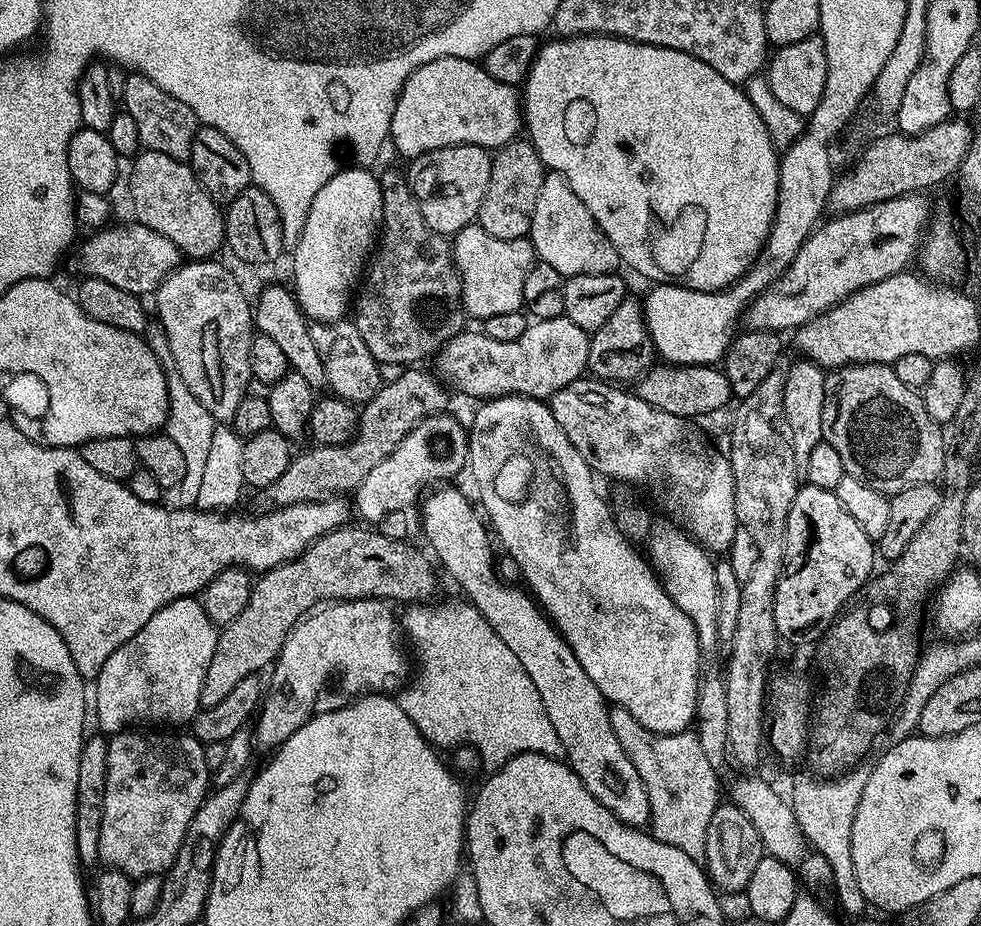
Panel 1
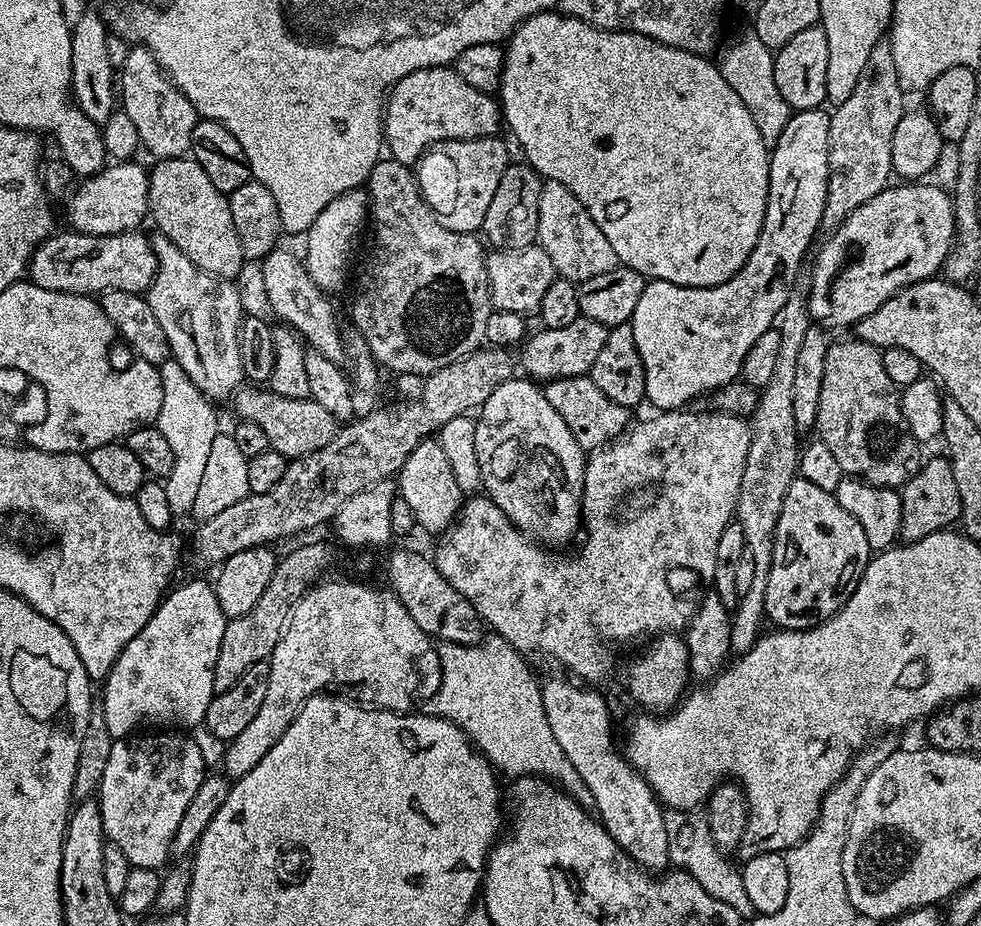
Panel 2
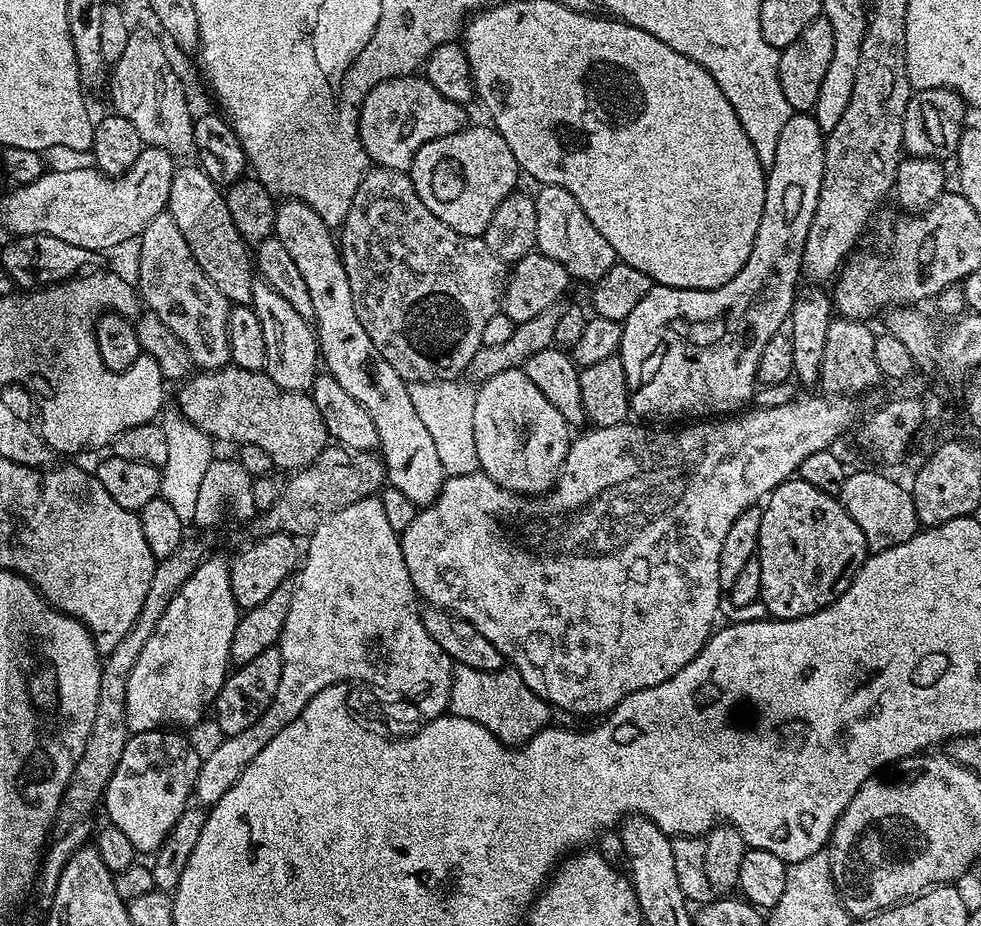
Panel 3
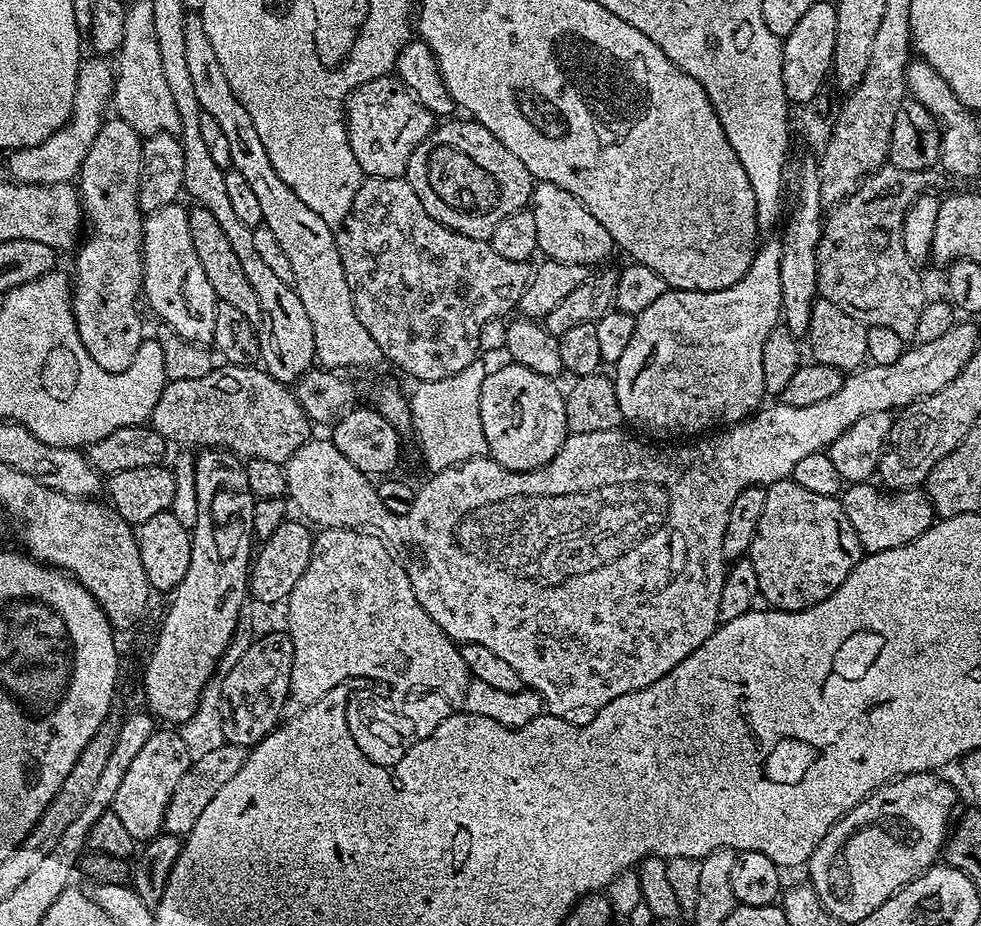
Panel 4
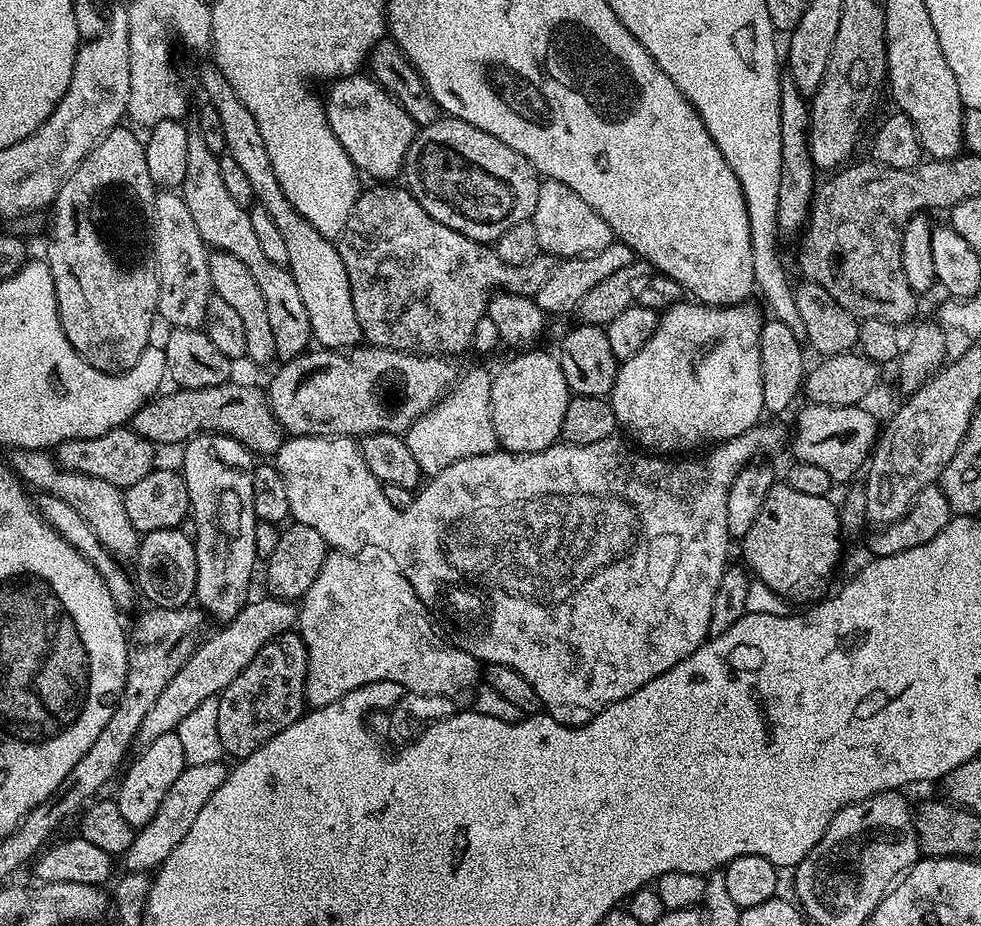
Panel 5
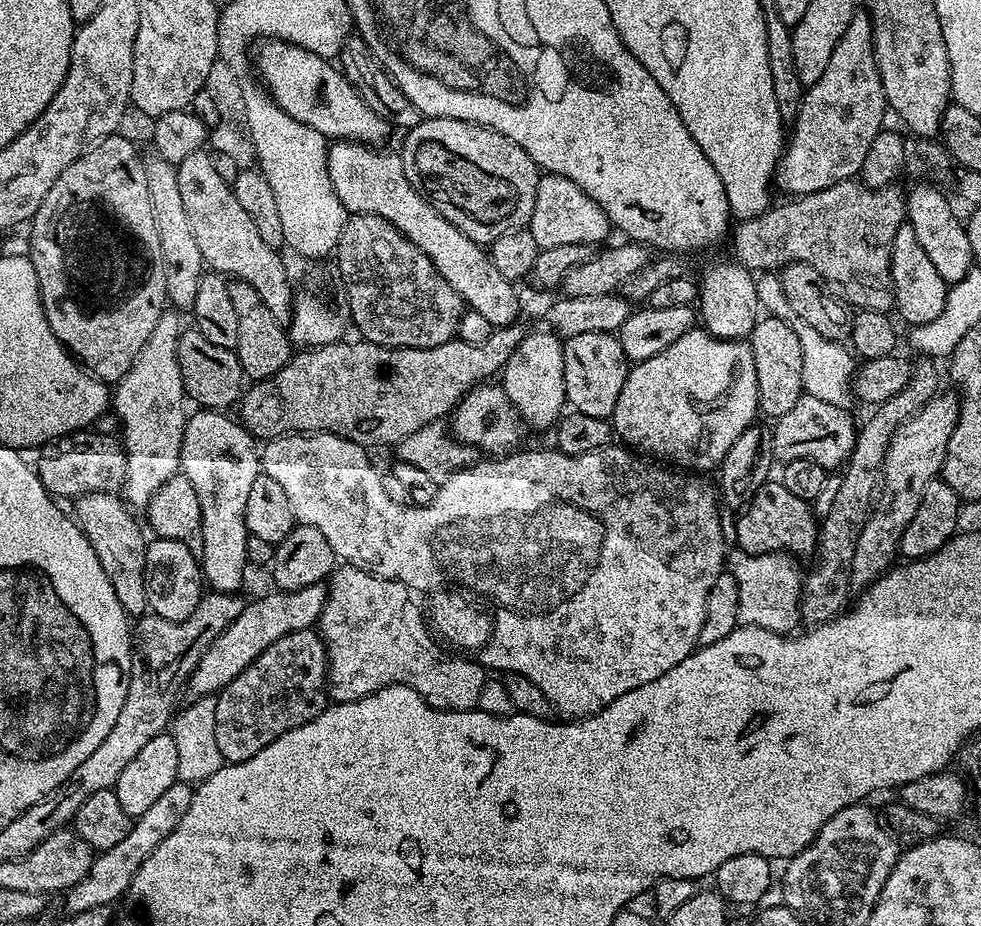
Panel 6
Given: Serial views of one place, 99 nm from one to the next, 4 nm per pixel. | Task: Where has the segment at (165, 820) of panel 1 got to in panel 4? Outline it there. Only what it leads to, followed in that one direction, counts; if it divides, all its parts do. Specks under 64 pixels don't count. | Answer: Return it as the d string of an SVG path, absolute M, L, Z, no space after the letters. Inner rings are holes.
M156 730L150 738L146 738L142 751L126 770L118 786L118 794L114 794L111 811L118 814L118 819L130 833L130 838L134 838L137 842L147 842L161 835L166 806L170 804L170 794L174 794L178 778L186 774L186 770L193 762L190 754L186 754L186 745L182 742L179 731L164 731L168 732Z

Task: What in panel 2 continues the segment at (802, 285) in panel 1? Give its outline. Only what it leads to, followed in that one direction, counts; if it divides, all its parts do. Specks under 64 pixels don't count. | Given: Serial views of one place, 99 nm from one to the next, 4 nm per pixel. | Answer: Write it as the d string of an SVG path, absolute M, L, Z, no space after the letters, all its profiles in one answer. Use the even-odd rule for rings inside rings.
M900 182L883 188L870 202L862 202L831 233L832 236L820 248L812 264L812 276L808 285L808 314L817 325L825 329L851 329L859 320L874 314L882 302L898 294L909 284L931 280L944 267L944 259L955 238L955 216L952 197L936 184L929 182Z

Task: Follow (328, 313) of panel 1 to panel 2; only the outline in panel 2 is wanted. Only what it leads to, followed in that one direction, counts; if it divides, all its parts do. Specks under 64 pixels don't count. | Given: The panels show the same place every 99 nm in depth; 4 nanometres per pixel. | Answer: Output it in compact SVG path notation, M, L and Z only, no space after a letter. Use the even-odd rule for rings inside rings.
M351 190L343 192L314 222L308 227L302 251L302 259L310 278L325 294L333 294L348 280L348 267L352 264L352 255L356 252L356 243L360 240L360 231L366 224L368 198L363 191Z

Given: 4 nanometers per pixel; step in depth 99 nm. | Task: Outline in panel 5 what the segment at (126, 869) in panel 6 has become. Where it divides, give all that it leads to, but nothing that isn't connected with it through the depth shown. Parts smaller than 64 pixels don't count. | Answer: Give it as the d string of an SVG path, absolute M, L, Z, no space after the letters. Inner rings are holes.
M215 760L206 762L206 766L184 767L170 790L166 790L166 798L162 798L161 804L158 805L158 814L154 814L148 824L139 828L134 842L130 842L130 846L124 851L122 863L127 871L151 873L159 868L166 858L170 858L178 842L182 842L182 838L190 834L190 826L194 826L194 818L198 818L202 806L210 802L214 790L218 790L218 786L222 786L222 782L228 777L229 769L223 768L222 765L220 760Z

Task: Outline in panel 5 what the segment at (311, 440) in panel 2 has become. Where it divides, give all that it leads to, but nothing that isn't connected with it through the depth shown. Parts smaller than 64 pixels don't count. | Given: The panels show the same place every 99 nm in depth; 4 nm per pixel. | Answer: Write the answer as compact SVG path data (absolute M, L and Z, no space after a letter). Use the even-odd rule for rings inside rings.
M229 382L209 388L176 388L169 396L163 396L149 400L134 417L135 423L143 429L142 435L157 446L180 446L201 433L219 432L222 436L233 436L253 454L274 454L286 439L268 405L267 395L248 384Z

